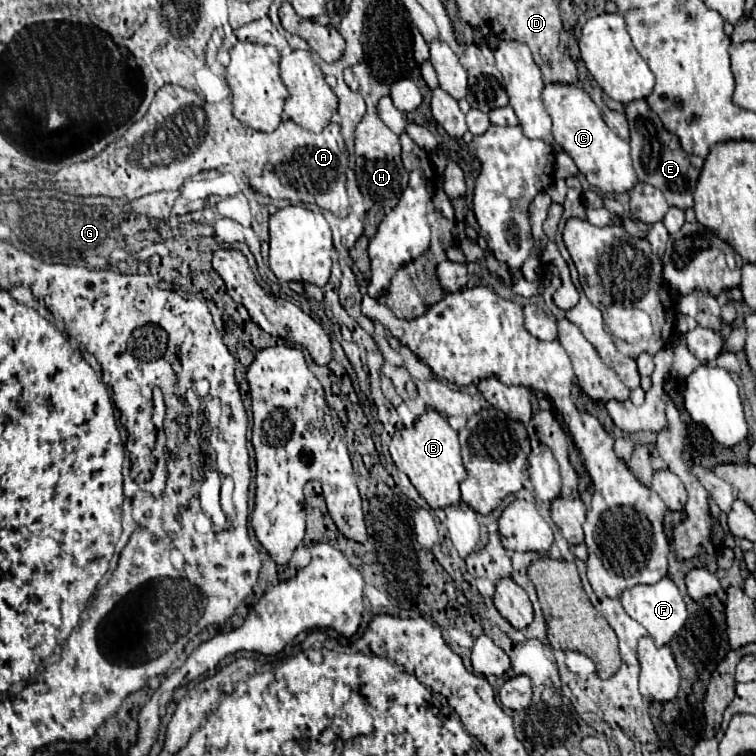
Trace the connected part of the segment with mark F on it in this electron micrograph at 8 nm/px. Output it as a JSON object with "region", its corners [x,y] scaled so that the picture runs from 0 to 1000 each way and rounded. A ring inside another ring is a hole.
{"region":[[[878,763],[868,774],[841,774],[836,779],[828,779],[823,784],[820,795],[823,795],[825,808],[860,837],[860,843],[865,845],[865,851],[870,856],[886,851],[886,845],[905,829],[907,816],[910,816],[910,808],[907,798],[902,792],[902,784],[897,782],[894,771],[886,763]]]}

